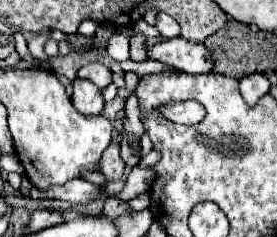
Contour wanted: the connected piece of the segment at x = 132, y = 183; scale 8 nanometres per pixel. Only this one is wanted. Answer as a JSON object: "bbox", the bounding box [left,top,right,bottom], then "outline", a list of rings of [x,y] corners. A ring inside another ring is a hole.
{"bbox":[116,167,154,201],"outline":[[[134,167],[126,179],[126,187],[122,193],[118,193],[116,197],[128,201],[138,197],[140,193],[146,193],[150,189],[150,185],[154,183],[154,169],[152,167]]]}

